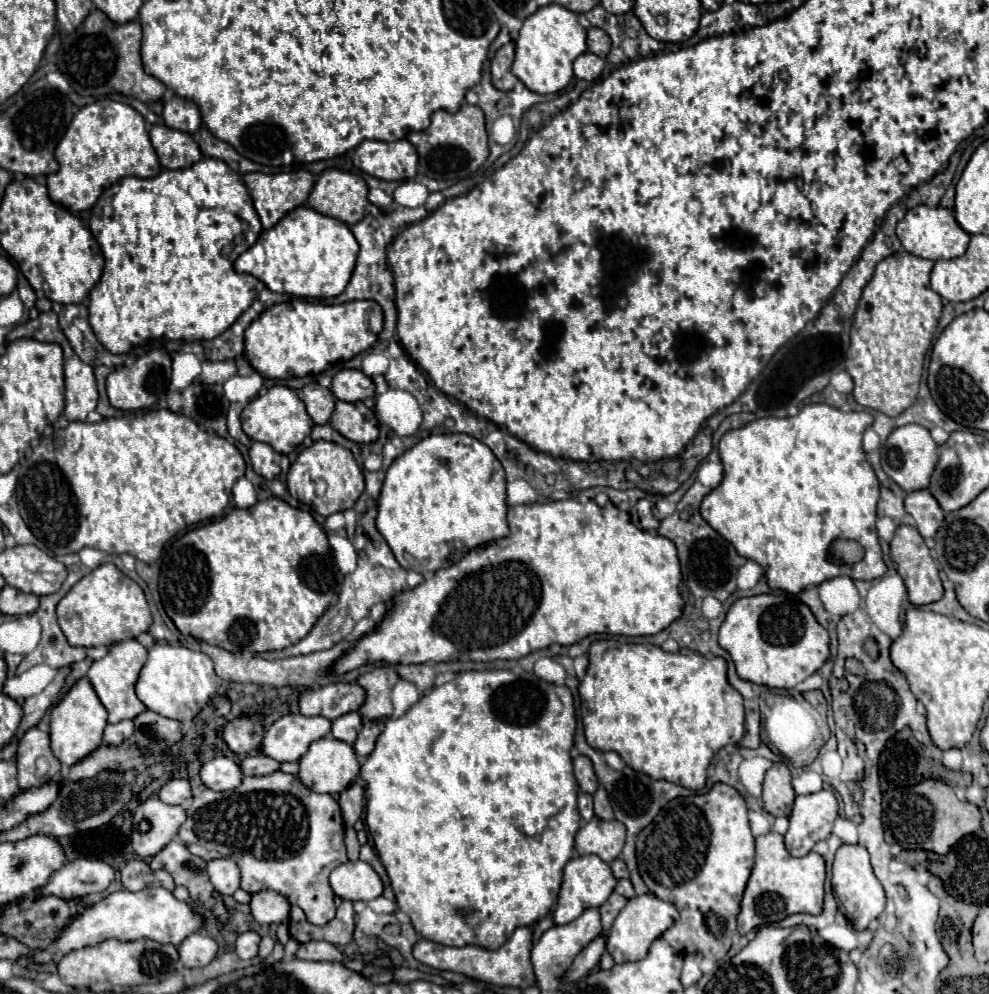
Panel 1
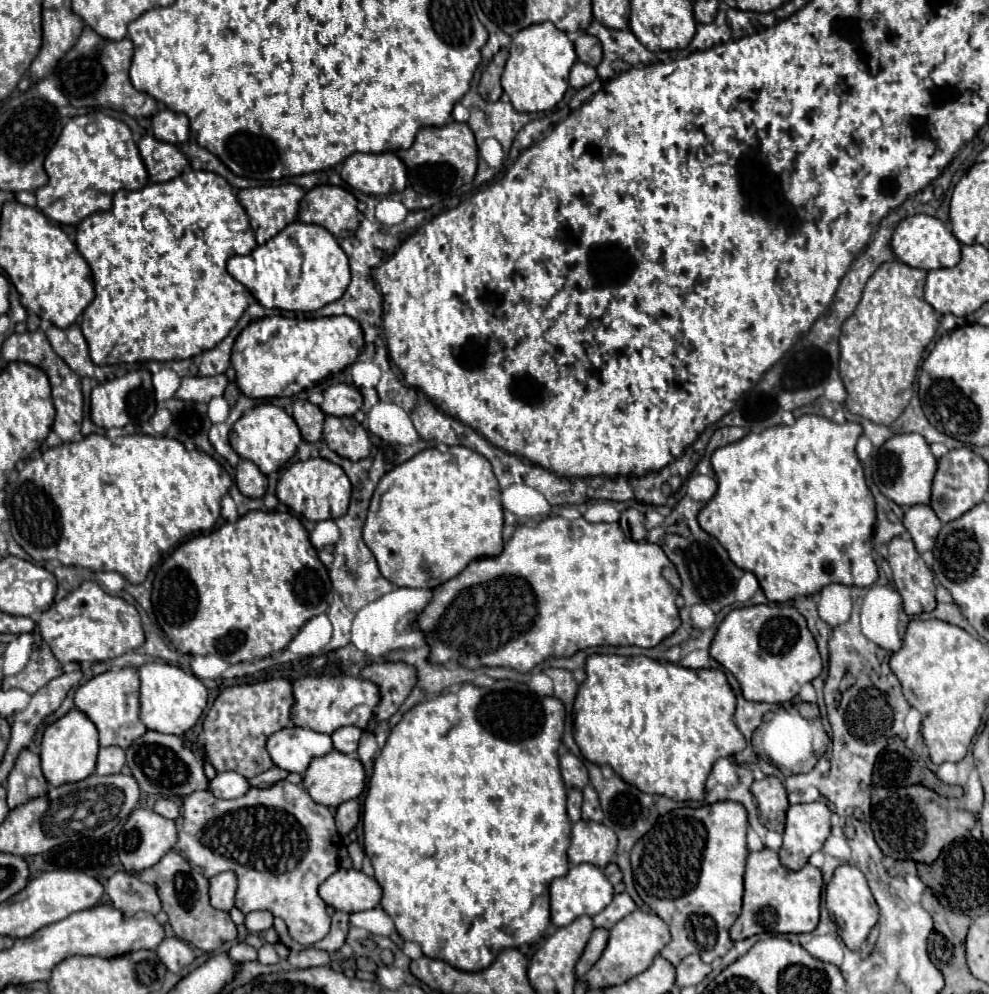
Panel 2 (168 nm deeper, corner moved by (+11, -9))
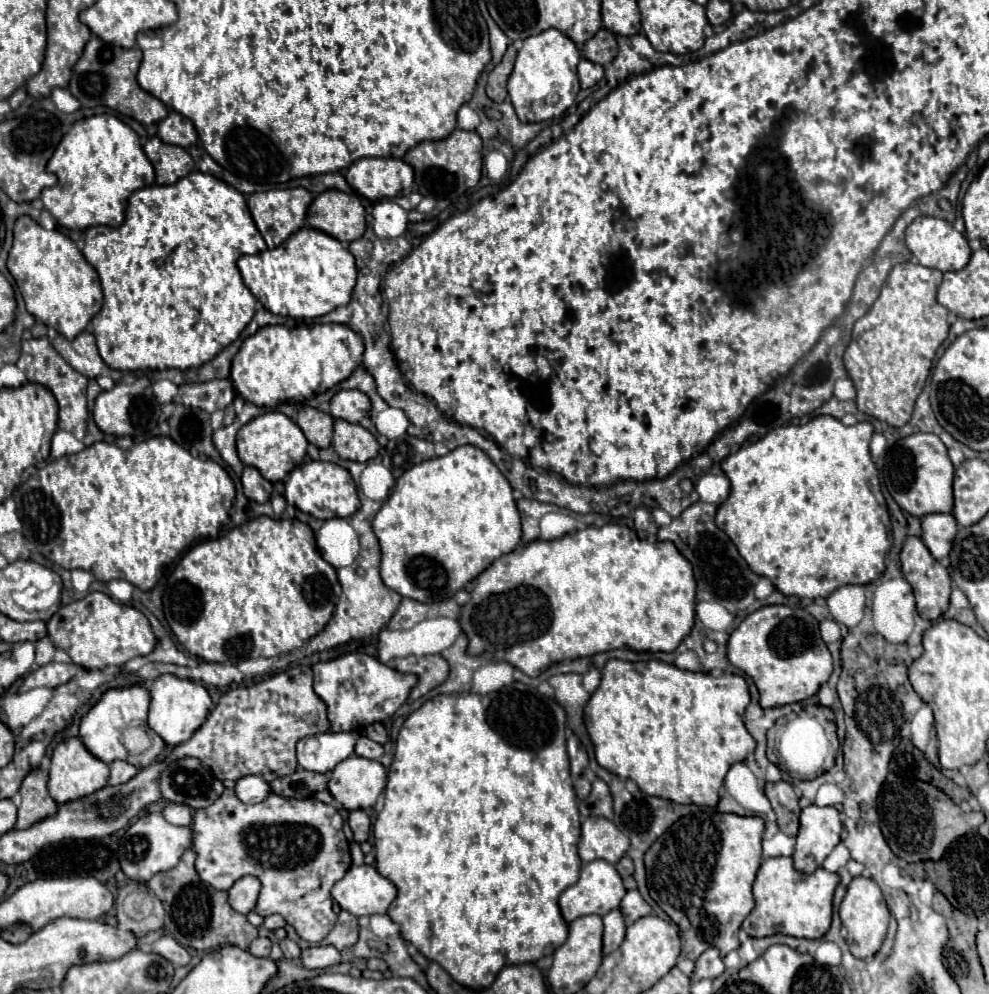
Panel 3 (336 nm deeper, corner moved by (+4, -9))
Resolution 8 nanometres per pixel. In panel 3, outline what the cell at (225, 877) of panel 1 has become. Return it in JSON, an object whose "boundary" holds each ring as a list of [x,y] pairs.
{"boundary":[[[242,877],[240,881],[236,881],[232,885],[228,895],[230,895],[232,909],[246,915],[246,913],[254,911],[254,907],[256,907],[256,899],[260,895],[260,881],[254,877]]]}

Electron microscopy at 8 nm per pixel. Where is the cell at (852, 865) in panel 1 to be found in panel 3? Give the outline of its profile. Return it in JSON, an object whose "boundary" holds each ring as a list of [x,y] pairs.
{"boundary":[[[854,877],[846,891],[846,897],[840,905],[840,919],[842,919],[842,925],[846,927],[846,941],[850,945],[852,955],[858,959],[876,955],[882,941],[886,939],[888,919],[890,919],[890,911],[886,907],[880,887],[868,877]]]}

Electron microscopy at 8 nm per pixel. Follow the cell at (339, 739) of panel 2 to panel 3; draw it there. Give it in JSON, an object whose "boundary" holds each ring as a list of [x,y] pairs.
{"boundary":[[[362,735],[356,743],[356,755],[366,757],[366,759],[380,759],[384,753],[384,747],[372,739],[368,739],[366,735]]]}

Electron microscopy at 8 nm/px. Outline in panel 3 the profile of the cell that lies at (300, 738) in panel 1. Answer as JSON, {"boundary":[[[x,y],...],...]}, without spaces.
{"boundary":[[[356,731],[346,733],[320,733],[304,737],[298,743],[298,763],[306,771],[328,773],[338,763],[354,755],[354,745],[360,735]]]}

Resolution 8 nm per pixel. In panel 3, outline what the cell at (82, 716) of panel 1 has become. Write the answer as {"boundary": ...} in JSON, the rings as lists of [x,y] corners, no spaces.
{"boundary":[[[70,737],[64,739],[52,755],[52,767],[50,767],[50,781],[48,781],[48,789],[52,799],[60,805],[60,803],[68,803],[68,801],[76,801],[84,795],[90,795],[94,791],[100,791],[102,787],[106,787],[108,783],[108,775],[110,775],[110,767],[96,759],[94,755],[88,753],[88,749],[80,743],[78,737]]]}

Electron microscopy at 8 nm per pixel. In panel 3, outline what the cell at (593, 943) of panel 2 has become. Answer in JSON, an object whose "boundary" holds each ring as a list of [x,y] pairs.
{"boundary":[[[620,909],[610,911],[602,919],[604,919],[604,955],[608,955],[608,953],[616,951],[620,947],[620,943],[624,941],[626,923],[624,923]]]}

